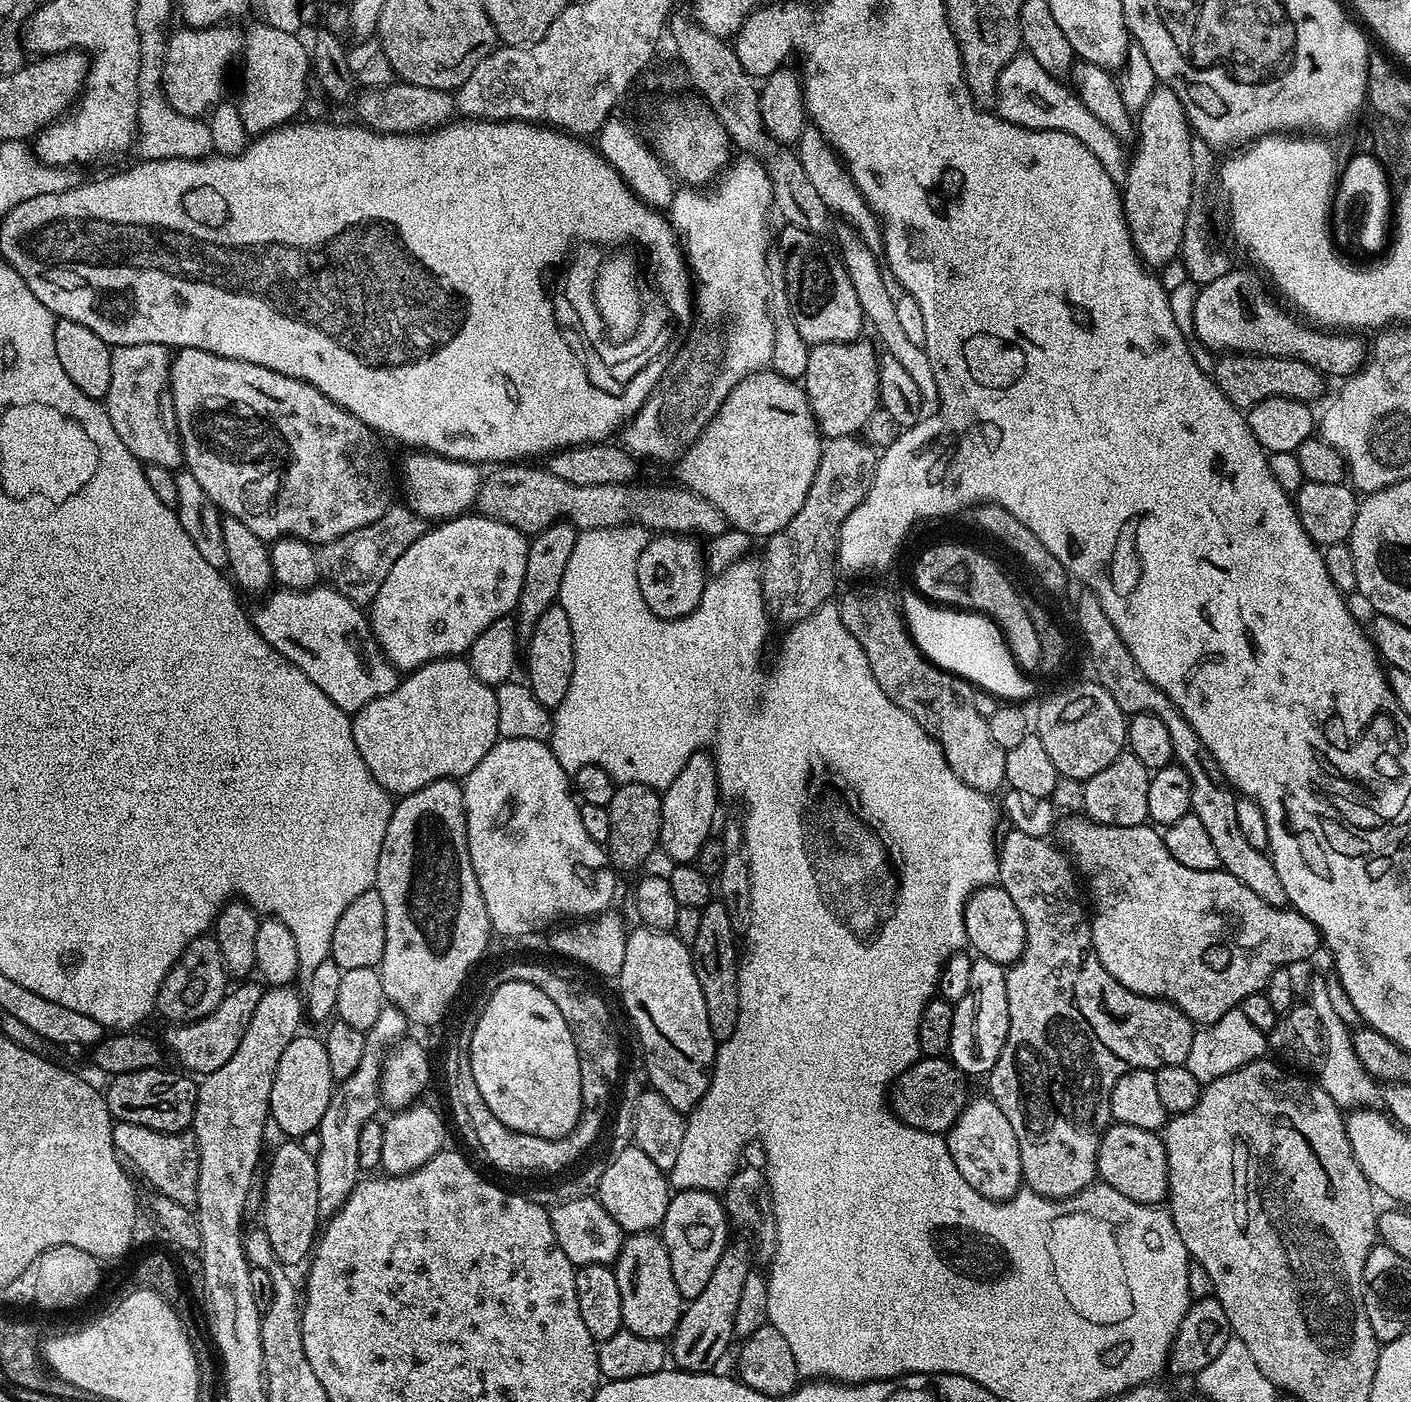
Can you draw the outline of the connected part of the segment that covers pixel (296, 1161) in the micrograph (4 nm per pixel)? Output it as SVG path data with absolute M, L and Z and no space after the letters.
M295 1139L283 1142L285 1144L273 1150L268 1177L264 1180L264 1205L260 1208L260 1216L264 1219L262 1230L266 1238L270 1238L270 1246L281 1264L303 1265L318 1239L318 1225L322 1220L318 1210L318 1166L316 1157L306 1154Z

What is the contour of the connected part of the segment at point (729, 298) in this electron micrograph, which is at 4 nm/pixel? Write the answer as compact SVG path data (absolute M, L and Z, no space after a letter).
M744 154L739 158L733 159L727 171L707 190L684 186L672 197L672 229L682 241L682 251L689 269L694 274L696 271L694 315L692 327L688 329L663 380L623 429L623 447L641 461L679 460L715 418L716 411L726 402L730 390L738 386L742 378L765 371L772 362L774 326L770 322L768 309L768 211L771 213L774 208L772 183L763 163L756 157Z

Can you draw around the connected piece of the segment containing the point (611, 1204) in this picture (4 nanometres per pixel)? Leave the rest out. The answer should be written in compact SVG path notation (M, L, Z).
M635 1146L624 1148L600 1172L600 1181L594 1193L600 1205L618 1222L621 1233L652 1232L663 1225L666 1206L670 1199L667 1175L642 1150Z

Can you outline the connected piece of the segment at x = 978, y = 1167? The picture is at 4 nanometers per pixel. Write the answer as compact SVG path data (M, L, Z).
M983 1094L977 1098L969 1099L968 1107L956 1120L956 1123L948 1129L946 1139L948 1149L954 1158L954 1166L958 1166L958 1174L978 1190L987 1200L1008 1200L1021 1191L1024 1175L1022 1174L1022 1154L1018 1154L1018 1137L1014 1134L1014 1126L1006 1119L1006 1114L998 1110L991 1095Z

